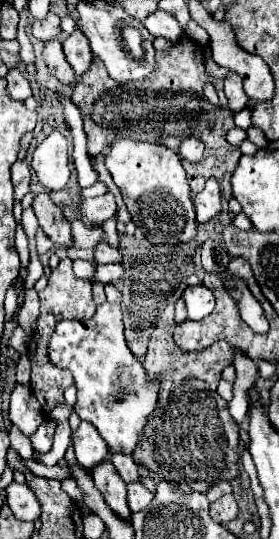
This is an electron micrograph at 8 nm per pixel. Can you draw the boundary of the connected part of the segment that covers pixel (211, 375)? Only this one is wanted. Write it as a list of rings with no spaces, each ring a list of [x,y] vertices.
[[[170,304],[162,316],[156,320],[156,328],[148,342],[148,352],[144,356],[144,368],[150,376],[160,378],[160,398],[158,408],[148,418],[148,426],[142,432],[142,438],[134,450],[134,460],[140,460],[150,472],[160,478],[166,478],[176,484],[188,484],[196,492],[206,492],[210,486],[222,480],[234,480],[238,476],[238,424],[228,412],[226,402],[216,394],[216,384],[222,370],[232,364],[234,348],[228,342],[214,342],[202,352],[186,352],[178,348],[172,340],[174,330],[174,304]]]

